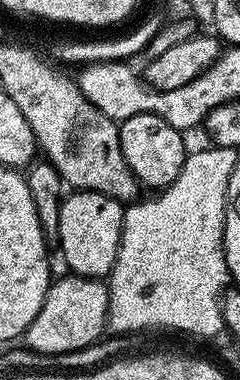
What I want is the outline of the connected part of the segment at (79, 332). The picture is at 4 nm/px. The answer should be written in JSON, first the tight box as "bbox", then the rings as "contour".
{"bbox":[25,275,109,356],"contour":[[[66,275],[52,283],[37,318],[27,328],[25,344],[32,352],[56,356],[87,348],[104,335],[109,310],[107,284],[99,278]]]}

